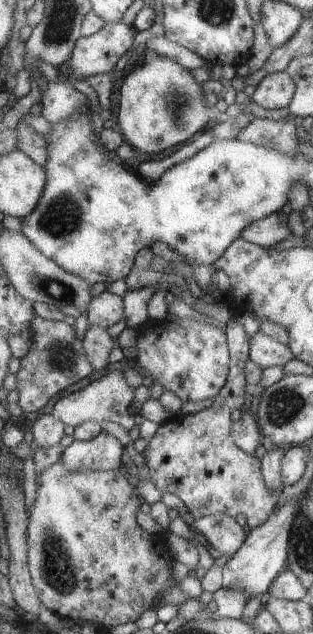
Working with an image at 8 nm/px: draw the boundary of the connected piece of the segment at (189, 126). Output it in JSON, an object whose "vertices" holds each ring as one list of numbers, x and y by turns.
{"vertices":[[157,56,154,60,150,60,150,62,146,62,144,60,143,64,140,64,138,68,134,68,132,72,130,72,124,81,122,82,122,86,120,86,120,100,118,100,120,104,118,104,118,128,120,128,121,136,123,137,124,142,126,142,133,150,138,150,142,154,149,154,154,157,159,152,165,152,167,148,174,148,177,144,182,144,182,142,187,142,188,138,190,138,196,132,202,131,208,120,211,118,211,110,208,109,205,99,201,94,200,85,196,84,194,78,190,75,188,70,181,68,176,62,172,60,161,58]]}

